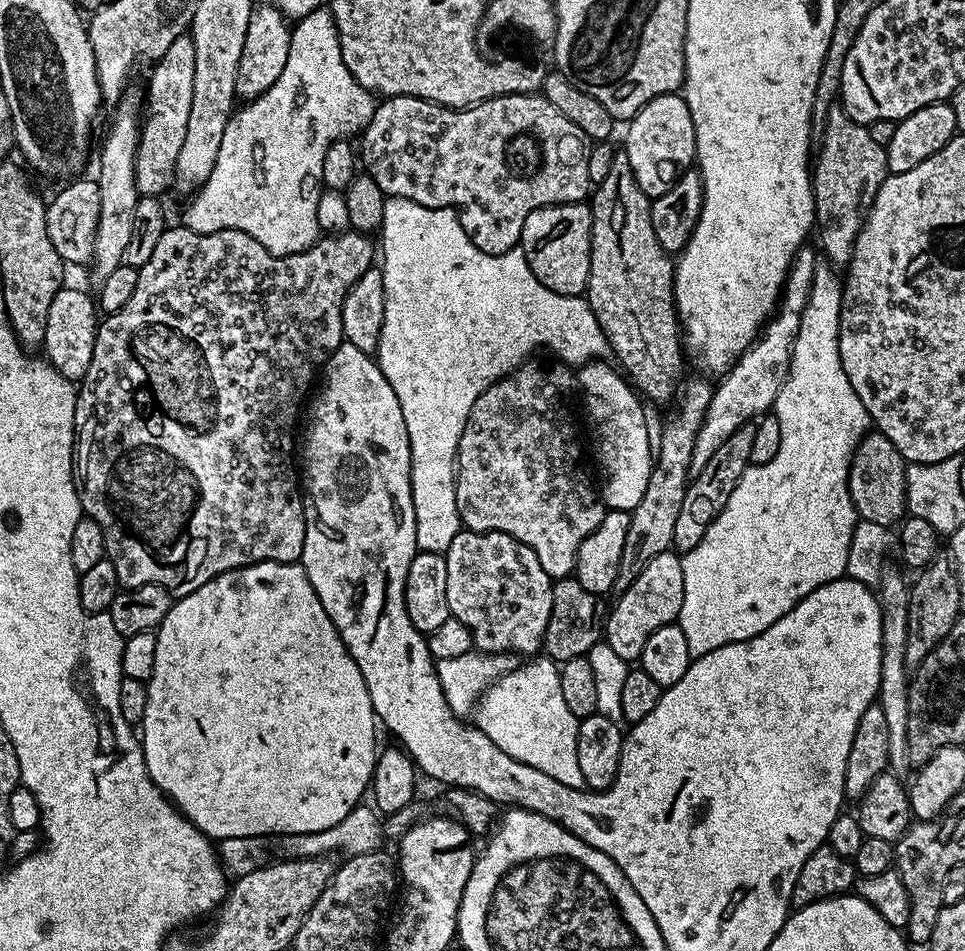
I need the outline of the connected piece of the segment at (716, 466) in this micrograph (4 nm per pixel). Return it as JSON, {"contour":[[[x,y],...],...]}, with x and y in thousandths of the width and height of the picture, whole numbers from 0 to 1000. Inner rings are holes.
{"contour":[[[778,445],[771,446],[744,473],[736,481],[736,486],[727,490],[727,494],[720,497],[714,504],[713,514],[707,524],[707,536],[703,536],[703,545],[698,548],[698,566],[696,576],[702,581],[708,583],[719,578],[723,570],[727,570],[727,565],[732,563],[732,557],[736,557],[736,549],[744,545],[748,532],[752,532],[752,524],[756,524],[756,518],[761,516],[761,511],[765,511],[765,503],[776,490],[777,473],[781,469],[781,449]]]}

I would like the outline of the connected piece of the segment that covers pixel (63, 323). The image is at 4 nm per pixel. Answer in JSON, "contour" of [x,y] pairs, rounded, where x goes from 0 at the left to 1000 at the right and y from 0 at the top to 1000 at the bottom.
{"contour":[[[74,301],[62,303],[60,309],[56,309],[56,318],[52,318],[52,326],[48,330],[48,351],[44,370],[54,387],[64,393],[64,397],[76,402],[87,399],[97,376],[101,344],[102,320],[96,312],[94,315],[85,304]]]}

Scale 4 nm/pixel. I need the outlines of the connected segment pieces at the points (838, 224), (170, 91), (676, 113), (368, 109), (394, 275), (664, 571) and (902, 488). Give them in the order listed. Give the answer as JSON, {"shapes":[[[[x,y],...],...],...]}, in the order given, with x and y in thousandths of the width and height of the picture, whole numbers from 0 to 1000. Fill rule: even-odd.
{"shapes":[[[[863,111],[856,120],[854,138],[848,143],[848,159],[840,182],[846,222],[844,240],[847,245],[850,243],[849,264],[852,269],[854,264],[853,272],[857,277],[877,280],[883,270],[883,260],[895,224],[922,183],[916,156],[902,145],[896,131],[885,128],[885,124],[881,124],[874,113]]],[[[192,36],[180,40],[176,44],[176,53],[168,57],[166,63],[156,68],[158,81],[151,91],[151,108],[147,119],[145,131],[145,148],[143,149],[143,162],[139,175],[139,187],[141,188],[141,201],[145,206],[169,207],[173,198],[179,197],[182,187],[182,171],[184,161],[189,158],[189,149],[193,145],[193,128],[197,124],[197,107],[201,107],[201,44],[198,37]]],[[[697,99],[678,103],[660,122],[650,127],[651,144],[645,158],[653,166],[653,179],[661,196],[673,208],[690,204],[709,181],[718,176],[721,167],[719,124],[711,111],[708,100]]],[[[339,7],[326,8],[321,15],[310,18],[303,29],[303,43],[301,44],[301,61],[296,61],[296,69],[292,73],[292,79],[276,99],[272,99],[266,105],[256,106],[252,111],[246,113],[241,117],[239,124],[234,132],[234,141],[230,141],[230,154],[226,157],[226,170],[222,170],[222,179],[218,179],[218,187],[208,198],[204,198],[199,210],[195,215],[195,220],[191,223],[190,239],[201,242],[205,246],[222,246],[226,242],[251,242],[259,246],[276,263],[285,269],[299,269],[311,264],[312,260],[320,256],[319,236],[321,240],[321,208],[326,208],[334,201],[334,170],[338,166],[338,158],[344,152],[346,145],[365,145],[370,141],[376,140],[377,134],[383,128],[383,124],[390,118],[391,102],[387,98],[380,97],[377,91],[369,85],[359,74],[359,65],[354,65],[354,48],[350,42],[350,32],[343,13]]],[[[401,207],[398,216],[397,248],[396,297],[398,298],[398,312],[400,313],[400,330],[396,339],[396,351],[388,371],[388,379],[394,388],[394,393],[400,397],[402,411],[408,414],[410,428],[417,431],[419,454],[425,456],[425,515],[429,524],[427,549],[430,575],[436,580],[461,581],[466,570],[470,570],[470,566],[479,557],[477,542],[475,540],[475,524],[473,523],[473,478],[475,477],[475,465],[479,461],[479,452],[483,448],[483,440],[487,440],[487,431],[491,431],[491,423],[495,423],[498,414],[512,402],[516,402],[521,395],[527,395],[540,386],[544,379],[554,375],[559,371],[555,370],[559,366],[565,366],[568,372],[575,375],[579,382],[590,385],[604,385],[621,380],[631,373],[632,367],[628,351],[624,347],[624,343],[620,343],[620,334],[616,334],[616,326],[611,326],[609,317],[604,310],[588,311],[562,301],[562,297],[558,297],[553,284],[549,284],[543,270],[543,264],[538,259],[515,269],[495,263],[495,259],[491,259],[491,254],[487,254],[487,250],[470,219],[442,219],[433,212],[425,212],[421,208]]],[[[699,579],[682,583],[682,587],[674,587],[674,591],[669,591],[669,599],[665,599],[665,604],[661,604],[661,608],[657,608],[657,612],[637,628],[638,636],[631,644],[629,640],[624,656],[624,673],[632,679],[632,683],[640,687],[640,692],[648,696],[662,695],[674,667],[704,653],[709,628],[708,594],[708,588]]],[[[901,452],[893,461],[883,479],[883,489],[879,499],[881,524],[887,533],[887,542],[892,547],[908,549],[923,556],[938,546],[941,529],[939,528],[939,494],[941,488],[931,477],[926,465],[912,454]]]]}

